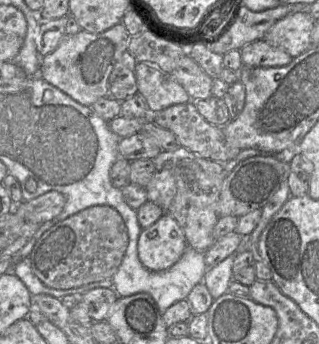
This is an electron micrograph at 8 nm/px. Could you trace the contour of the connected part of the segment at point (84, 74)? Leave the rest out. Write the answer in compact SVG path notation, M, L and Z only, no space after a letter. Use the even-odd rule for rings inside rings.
M122 22L99 34L80 30L75 35L65 35L52 53L41 57L38 76L81 105L91 107L98 99L109 96L110 74L128 49L130 38Z

